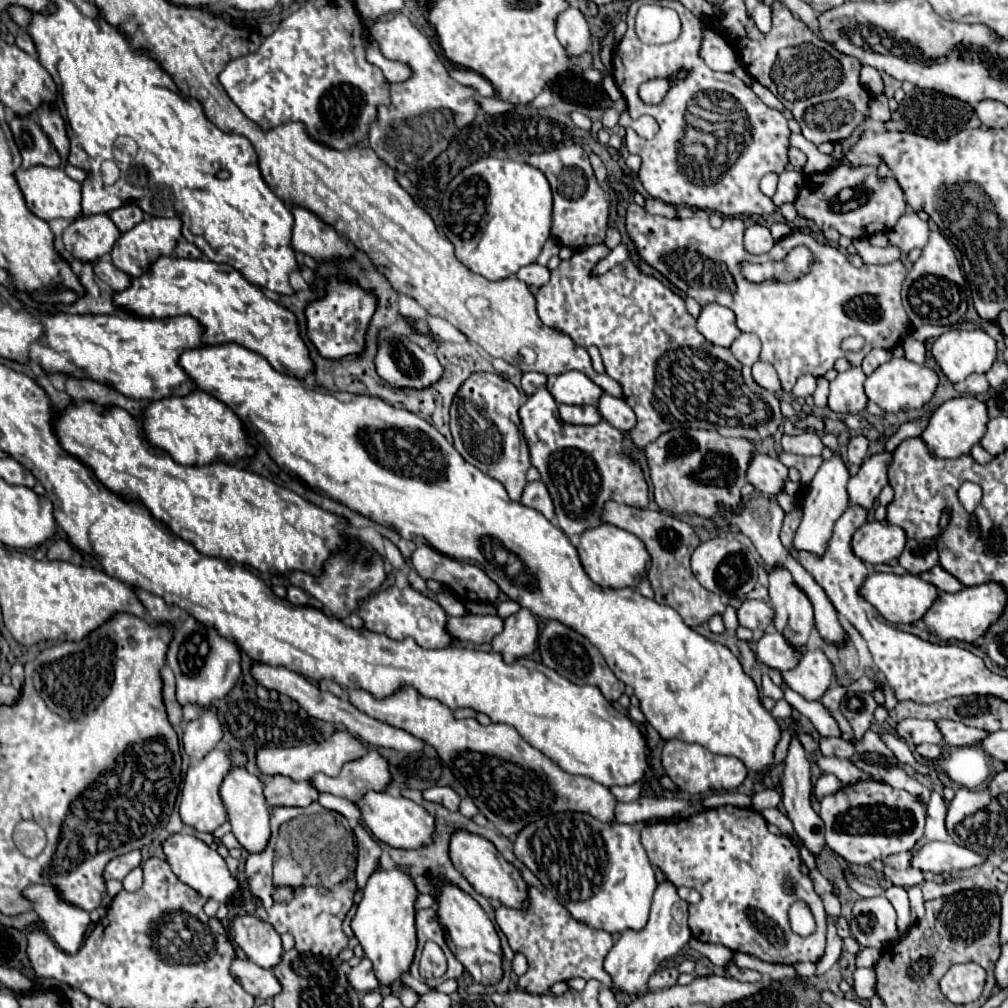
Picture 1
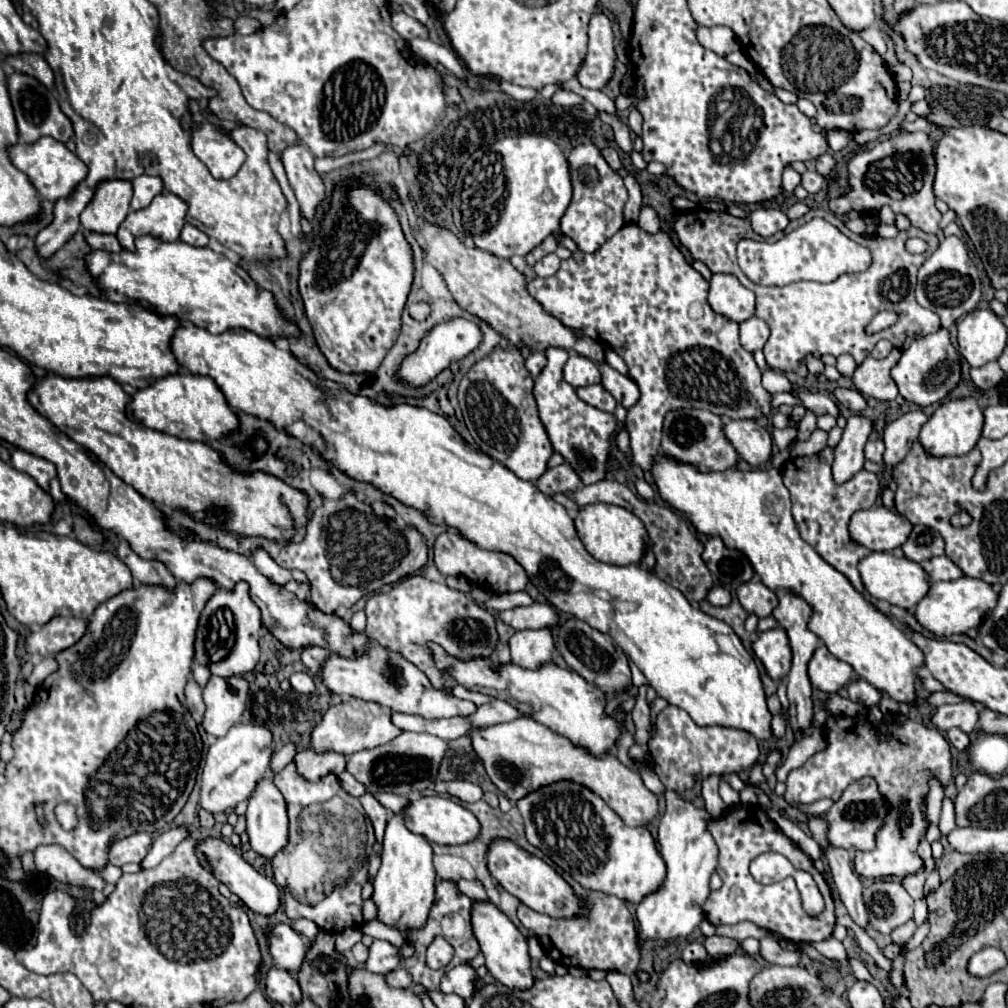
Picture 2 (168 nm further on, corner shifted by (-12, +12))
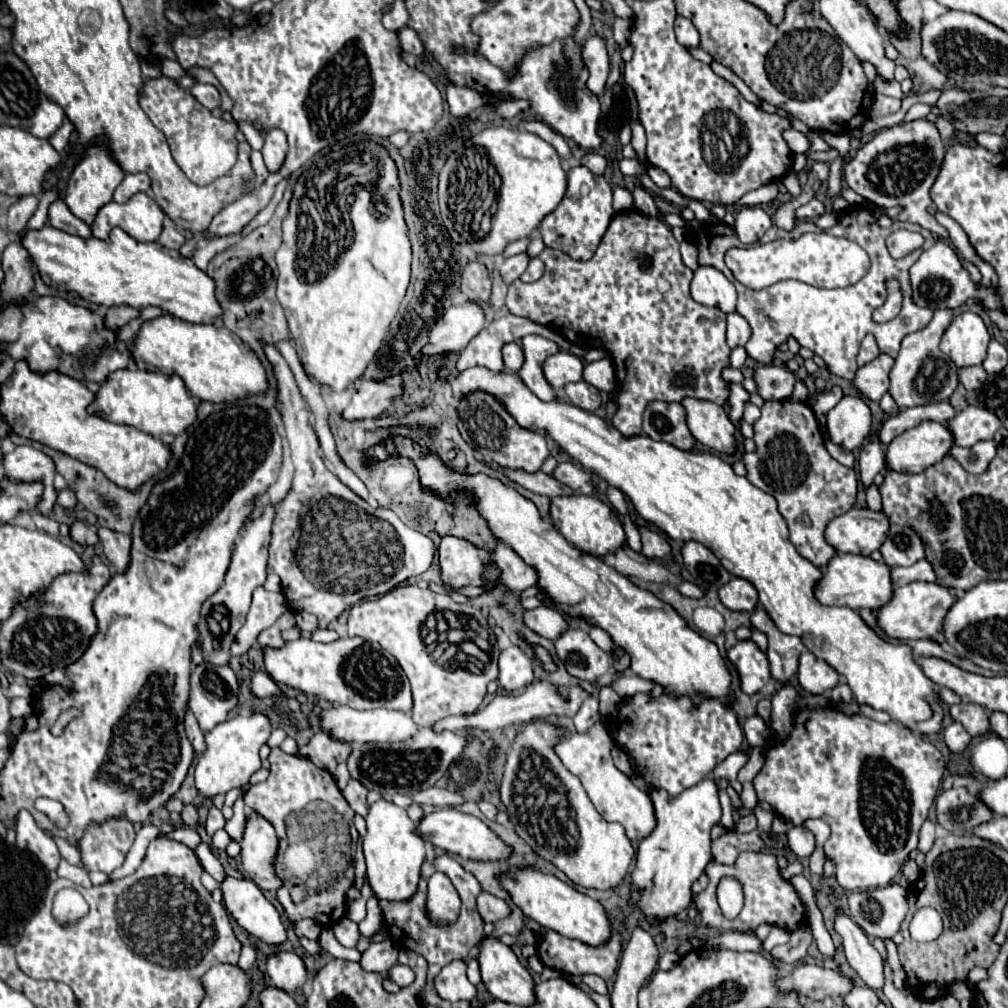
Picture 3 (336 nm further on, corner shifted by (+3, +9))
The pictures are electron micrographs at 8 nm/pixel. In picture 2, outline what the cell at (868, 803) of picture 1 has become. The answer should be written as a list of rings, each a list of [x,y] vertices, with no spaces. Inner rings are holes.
[[[862,778],[854,784],[850,784],[840,800],[834,802],[830,812],[826,814],[826,820],[830,824],[828,828],[828,840],[846,850],[872,850],[876,846],[876,834],[880,826],[884,826],[884,818],[888,814],[888,802],[884,794],[880,794],[874,778]]]

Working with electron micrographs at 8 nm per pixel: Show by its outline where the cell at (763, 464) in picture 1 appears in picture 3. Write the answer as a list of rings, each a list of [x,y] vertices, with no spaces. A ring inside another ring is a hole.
[[[685,397],[681,405],[695,441],[717,453],[735,451],[735,427],[721,405],[713,401],[697,401],[695,397]]]

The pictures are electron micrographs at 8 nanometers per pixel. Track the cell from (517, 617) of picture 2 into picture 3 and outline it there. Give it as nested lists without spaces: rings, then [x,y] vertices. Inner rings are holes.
[[[545,605],[537,607],[533,611],[527,611],[525,623],[535,633],[539,633],[541,637],[547,637],[547,639],[553,639],[553,641],[557,637],[561,637],[561,633],[569,627],[567,617],[557,607],[545,607]]]

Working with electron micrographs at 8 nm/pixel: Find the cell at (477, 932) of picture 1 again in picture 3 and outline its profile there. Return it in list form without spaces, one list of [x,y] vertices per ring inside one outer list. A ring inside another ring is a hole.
[[[485,937],[477,959],[483,983],[495,999],[515,1005],[533,1005],[535,981],[509,945],[495,937]]]

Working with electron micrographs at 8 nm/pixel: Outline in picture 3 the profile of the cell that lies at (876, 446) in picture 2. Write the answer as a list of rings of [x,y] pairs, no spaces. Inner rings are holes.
[[[875,441],[867,443],[859,453],[859,475],[861,475],[861,483],[865,489],[869,489],[869,485],[873,483],[873,477],[883,467],[885,467],[885,455],[883,455],[883,449],[879,447],[879,443],[875,443]]]

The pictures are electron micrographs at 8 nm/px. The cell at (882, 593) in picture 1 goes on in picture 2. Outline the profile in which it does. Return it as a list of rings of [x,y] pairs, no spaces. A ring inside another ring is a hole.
[[[872,552],[858,564],[862,582],[866,592],[876,600],[886,600],[888,604],[912,610],[924,594],[930,590],[930,578],[924,574],[924,568],[918,562],[912,562],[908,558],[896,558],[892,552]]]

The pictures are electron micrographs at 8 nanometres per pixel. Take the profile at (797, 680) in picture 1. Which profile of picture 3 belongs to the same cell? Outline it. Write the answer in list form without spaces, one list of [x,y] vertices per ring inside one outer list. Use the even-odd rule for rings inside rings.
[[[805,651],[801,655],[797,679],[799,679],[799,685],[807,693],[813,693],[813,695],[821,695],[839,683],[837,671],[831,665],[827,665],[825,661],[817,659],[811,651]]]

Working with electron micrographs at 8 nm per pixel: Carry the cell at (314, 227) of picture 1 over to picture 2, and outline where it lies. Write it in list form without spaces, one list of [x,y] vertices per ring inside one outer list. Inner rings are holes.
[[[298,144],[282,152],[282,164],[286,168],[290,186],[298,198],[300,214],[306,220],[314,220],[318,206],[326,198],[322,176],[314,170],[314,156],[308,146]]]

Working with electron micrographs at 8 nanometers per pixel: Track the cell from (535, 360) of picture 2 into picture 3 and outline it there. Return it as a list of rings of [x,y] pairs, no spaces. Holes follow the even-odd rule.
[[[507,343],[503,345],[503,363],[505,363],[505,369],[517,373],[523,365],[523,349],[519,347],[519,343]]]

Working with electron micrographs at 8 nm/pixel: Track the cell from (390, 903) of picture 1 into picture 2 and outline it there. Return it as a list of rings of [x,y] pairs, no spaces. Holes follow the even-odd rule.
[[[394,814],[384,834],[382,866],[372,884],[372,900],[378,908],[378,920],[386,926],[398,928],[402,934],[408,934],[408,930],[420,930],[420,926],[428,920],[430,906],[434,902],[434,880],[436,872],[432,866],[430,842],[424,836],[412,834],[404,826],[402,814]]]

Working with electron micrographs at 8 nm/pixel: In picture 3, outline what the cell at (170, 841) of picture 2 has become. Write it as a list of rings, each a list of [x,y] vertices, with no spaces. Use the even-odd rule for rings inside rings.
[[[187,827],[187,829],[175,829],[175,831],[169,833],[167,837],[169,837],[169,839],[175,839],[175,841],[179,841],[179,843],[191,847],[191,849],[195,849],[195,847],[201,843],[199,835],[197,835],[195,829],[191,829],[191,827]]]

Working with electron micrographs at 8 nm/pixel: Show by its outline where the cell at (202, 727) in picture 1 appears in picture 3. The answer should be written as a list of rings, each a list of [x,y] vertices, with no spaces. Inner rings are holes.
[[[203,661],[191,671],[189,709],[203,731],[223,723],[237,705],[237,677],[229,665],[209,665]]]

